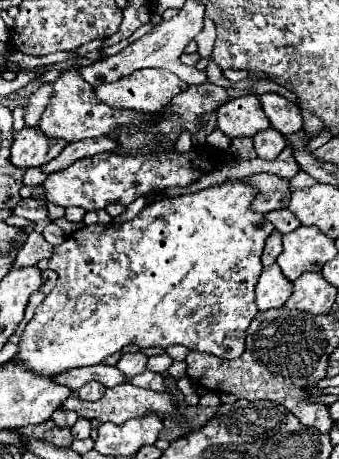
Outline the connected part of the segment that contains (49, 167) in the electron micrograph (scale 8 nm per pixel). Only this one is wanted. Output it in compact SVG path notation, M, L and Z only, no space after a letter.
M97 136L97 138L87 138L87 140L79 140L79 142L69 142L65 146L65 150L51 162L47 162L43 166L43 172L51 174L57 170L67 168L69 164L73 164L77 158L85 158L85 156L95 156L99 152L107 152L115 148L115 140L111 140L111 136Z

